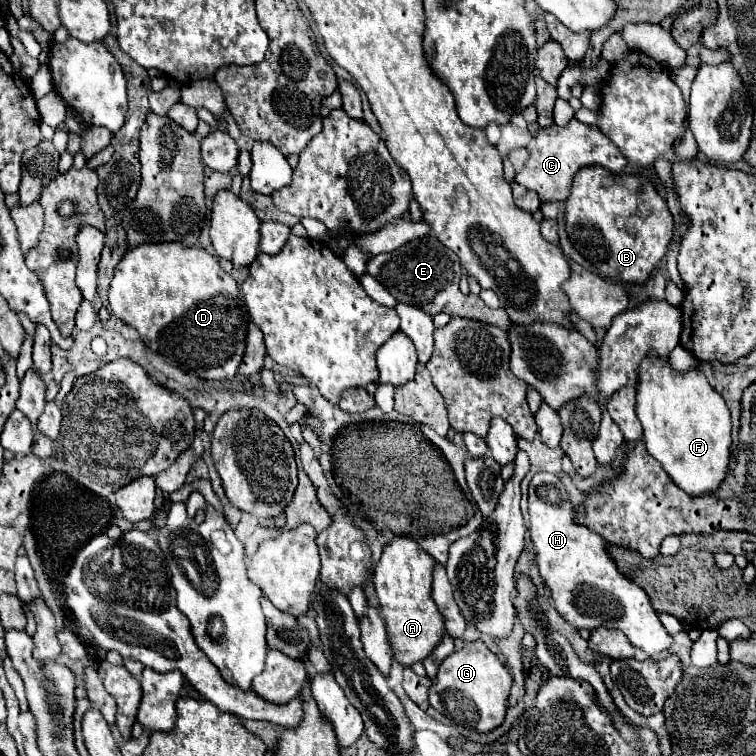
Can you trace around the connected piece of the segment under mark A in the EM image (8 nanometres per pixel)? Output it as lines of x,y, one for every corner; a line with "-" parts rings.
405,535
393,537
385,547
383,555
375,565
375,593
379,599
381,613
387,623
389,641
393,645
395,659
409,667
415,661
421,661
435,649
435,645
445,635
445,617
441,615
439,607
435,605
431,597
431,585
433,585
433,571
437,561
423,551
415,539
409,539

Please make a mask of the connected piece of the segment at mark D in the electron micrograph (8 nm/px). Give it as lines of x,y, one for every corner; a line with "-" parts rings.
145,243
131,247
119,265
109,287
109,307
115,317
135,327
143,343
165,357
171,365
185,373
199,375
207,381
233,379
245,351
245,335
249,313
235,279
225,273
217,257
209,255
201,247
183,247
179,243

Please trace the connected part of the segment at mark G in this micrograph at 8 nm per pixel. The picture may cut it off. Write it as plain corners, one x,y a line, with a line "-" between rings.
477,639
463,643
451,657
443,661
443,665
439,665
439,673
429,689
429,703
461,727
491,731
503,723
505,701
509,697
511,683
513,677
501,659
491,653
481,639

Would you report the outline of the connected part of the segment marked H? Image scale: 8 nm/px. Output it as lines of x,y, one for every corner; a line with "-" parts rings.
537,473
529,485
531,541
537,549
539,575
551,591
553,607
575,629
619,629
627,639
655,657
669,649
671,637
657,619
647,593
617,569
607,551
607,541
585,525
577,523
577,511
561,479
553,473

